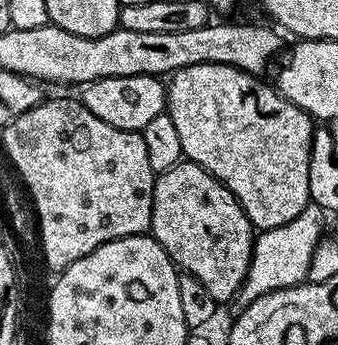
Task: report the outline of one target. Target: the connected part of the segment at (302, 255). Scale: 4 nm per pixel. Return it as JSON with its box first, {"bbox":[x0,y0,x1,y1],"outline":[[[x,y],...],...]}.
{"bbox":[241,204,322,299],"outline":[[[309,204],[289,224],[282,227],[272,227],[261,231],[254,239],[254,251],[250,257],[250,267],[246,273],[246,282],[241,288],[243,295],[256,299],[271,290],[283,290],[307,281],[306,273],[310,270],[310,261],[314,258],[314,249],[322,238],[321,206]]]}

